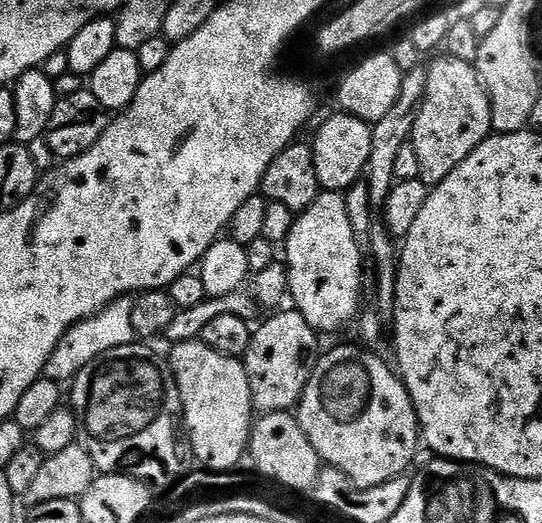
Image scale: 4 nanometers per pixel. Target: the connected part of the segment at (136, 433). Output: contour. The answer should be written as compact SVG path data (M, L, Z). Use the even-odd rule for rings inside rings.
M108 356L91 366L82 368L82 372L78 372L74 381L71 383L72 403L70 403L70 409L76 416L79 445L83 446L84 451L94 460L97 471L99 471L100 474L128 474L131 478L139 478L141 482L149 483L153 487L164 485L164 487L167 487L169 484L175 484L184 477L186 473L184 461L190 458L190 447L186 441L185 431L182 429L184 426L184 405L180 399L176 379L172 377L171 373L164 371L163 374L154 363L147 362L144 358L116 357L120 356Z

